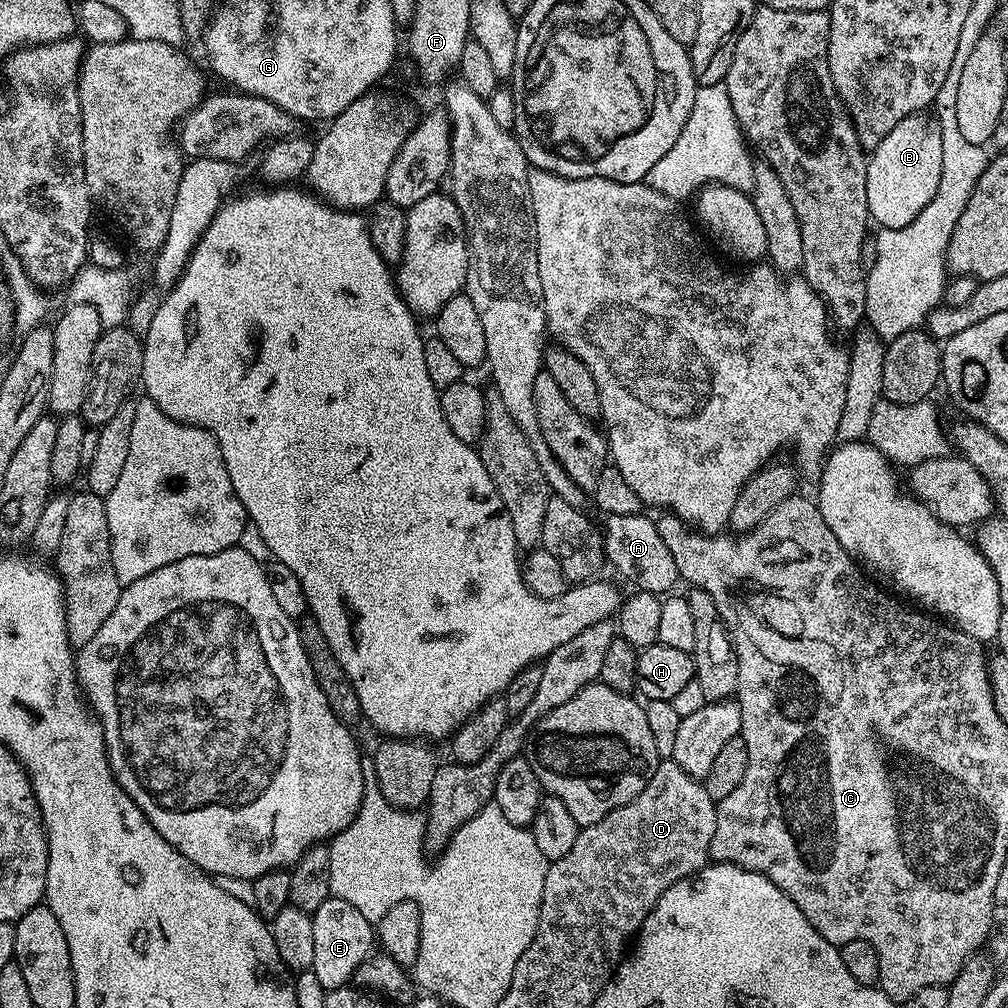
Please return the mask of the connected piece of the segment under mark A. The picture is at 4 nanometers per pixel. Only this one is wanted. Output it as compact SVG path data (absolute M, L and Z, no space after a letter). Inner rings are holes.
M640 512L632 514L614 514L608 516L602 524L604 537L604 555L609 565L616 567L620 576L625 576L632 588L642 592L668 594L678 584L680 575L678 566L674 566L674 557L666 547L666 542L658 535L658 526L653 517L644 516Z

